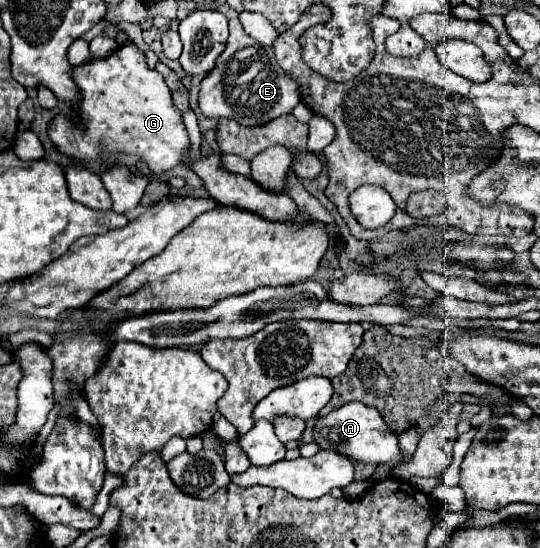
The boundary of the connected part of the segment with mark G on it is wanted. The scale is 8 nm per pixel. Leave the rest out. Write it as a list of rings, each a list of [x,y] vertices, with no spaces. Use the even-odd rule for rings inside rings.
[[[134,44],[120,46],[108,58],[76,66],[74,82],[82,92],[78,116],[84,126],[72,124],[68,116],[56,116],[48,128],[52,142],[64,154],[86,162],[102,150],[110,154],[120,150],[140,156],[156,174],[174,168],[176,162],[188,164],[190,140],[182,114],[172,102],[162,74],[146,66],[144,54]]]

